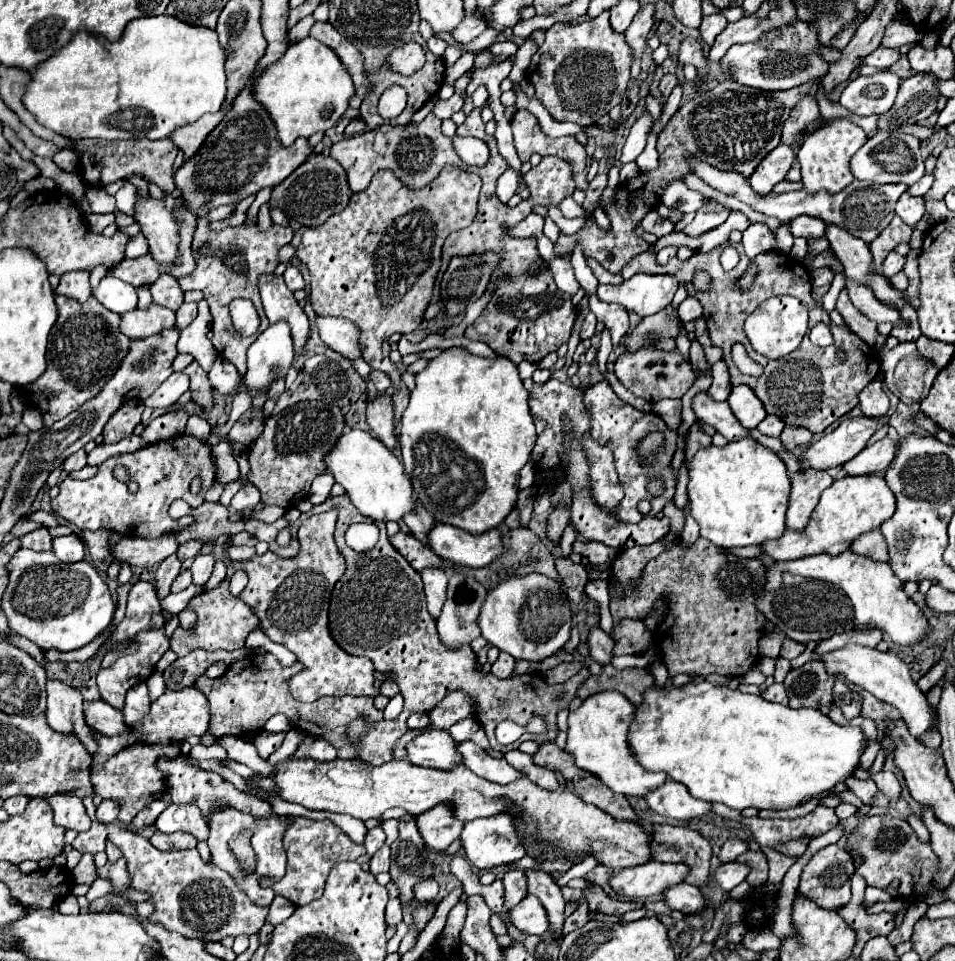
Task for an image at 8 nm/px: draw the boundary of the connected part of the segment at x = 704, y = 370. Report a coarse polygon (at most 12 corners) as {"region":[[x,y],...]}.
{"region":[[697,340],[691,344],[691,362],[709,374],[711,366],[705,360],[703,348]]}

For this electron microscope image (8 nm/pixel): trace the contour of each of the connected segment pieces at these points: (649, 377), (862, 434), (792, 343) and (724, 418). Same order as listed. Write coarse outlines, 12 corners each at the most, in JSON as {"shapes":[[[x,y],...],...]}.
{"shapes":[[[677,350],[621,354],[615,376],[649,402],[681,398],[695,374]],[[875,418],[843,422],[811,444],[801,468],[827,470],[857,456]],[[773,296],[747,318],[745,334],[771,360],[791,354],[809,310]],[[705,390],[693,396],[695,416],[727,440],[747,436],[729,404]]]}

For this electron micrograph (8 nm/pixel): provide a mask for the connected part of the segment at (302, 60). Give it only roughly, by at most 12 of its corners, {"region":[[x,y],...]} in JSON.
{"region":[[291,44],[253,82],[283,146],[337,124],[355,94],[337,54]]}

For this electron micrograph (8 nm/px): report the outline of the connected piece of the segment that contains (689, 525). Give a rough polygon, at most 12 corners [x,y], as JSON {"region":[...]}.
{"region":[[685,508],[687,520],[683,528],[683,542],[695,544],[699,538],[699,524]]}

